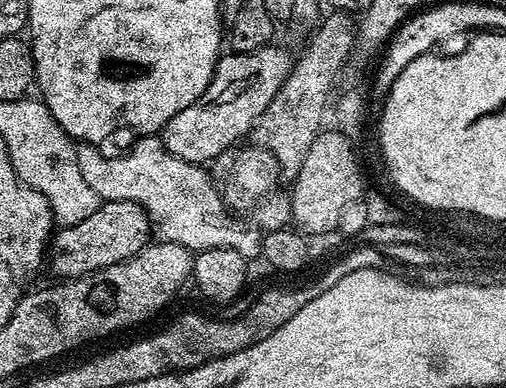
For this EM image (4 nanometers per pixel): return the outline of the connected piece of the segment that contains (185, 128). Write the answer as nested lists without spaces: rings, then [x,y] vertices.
[[[272,43],[252,53],[228,52],[220,56],[206,91],[193,104],[185,107],[185,111],[177,111],[177,115],[173,115],[173,119],[163,126],[161,140],[165,148],[177,155],[177,159],[203,165],[207,161],[214,162],[227,148],[246,138],[256,128],[273,95],[277,95],[291,74],[293,57],[278,49],[277,45]]]

